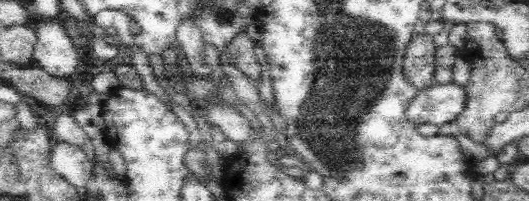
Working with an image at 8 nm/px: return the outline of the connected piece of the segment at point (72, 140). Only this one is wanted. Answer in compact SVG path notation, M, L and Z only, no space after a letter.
M60 113L54 124L54 142L66 142L78 146L85 153L87 161L91 163L91 179L94 179L94 166L96 165L96 154L91 137L77 124L72 113Z

